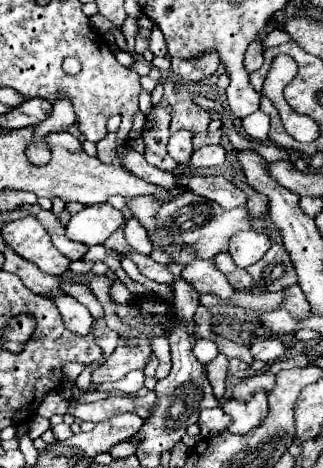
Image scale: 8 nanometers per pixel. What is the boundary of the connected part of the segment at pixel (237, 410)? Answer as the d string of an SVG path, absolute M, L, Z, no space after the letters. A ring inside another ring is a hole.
M256 391L250 401L238 401L230 399L222 405L224 413L232 417L232 425L228 427L230 433L248 433L256 425L260 425L266 417L268 411L268 401L266 401L266 391Z

